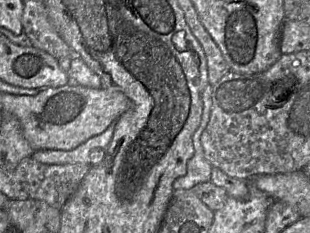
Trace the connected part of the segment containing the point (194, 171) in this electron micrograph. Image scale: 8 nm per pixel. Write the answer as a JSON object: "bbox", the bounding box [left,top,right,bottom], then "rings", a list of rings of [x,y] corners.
{"bbox":[174,129,213,190],"rings":[[[199,129],[193,134],[194,156],[188,161],[187,173],[174,181],[174,190],[192,189],[196,184],[211,181],[213,166],[204,155],[204,149],[201,142],[203,131],[204,129]]]}

